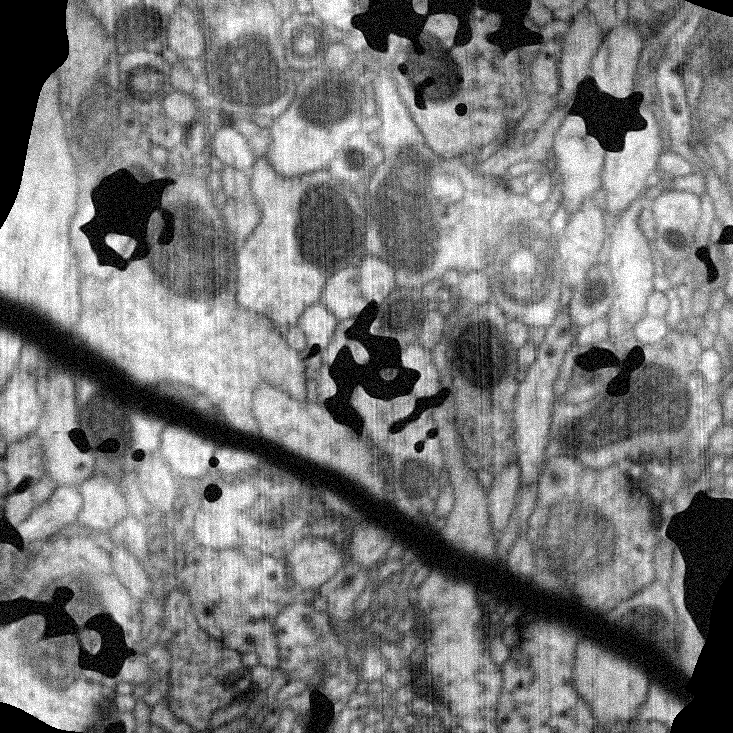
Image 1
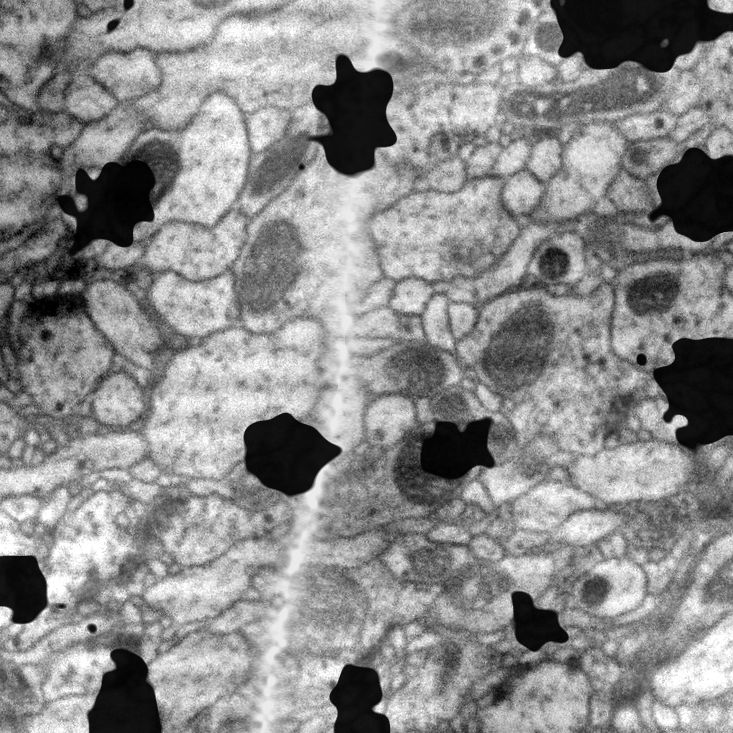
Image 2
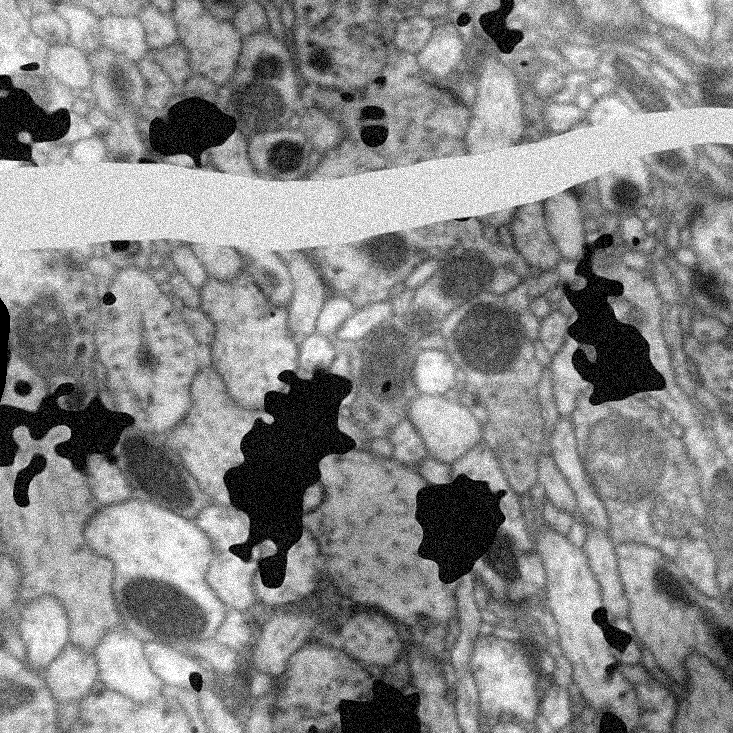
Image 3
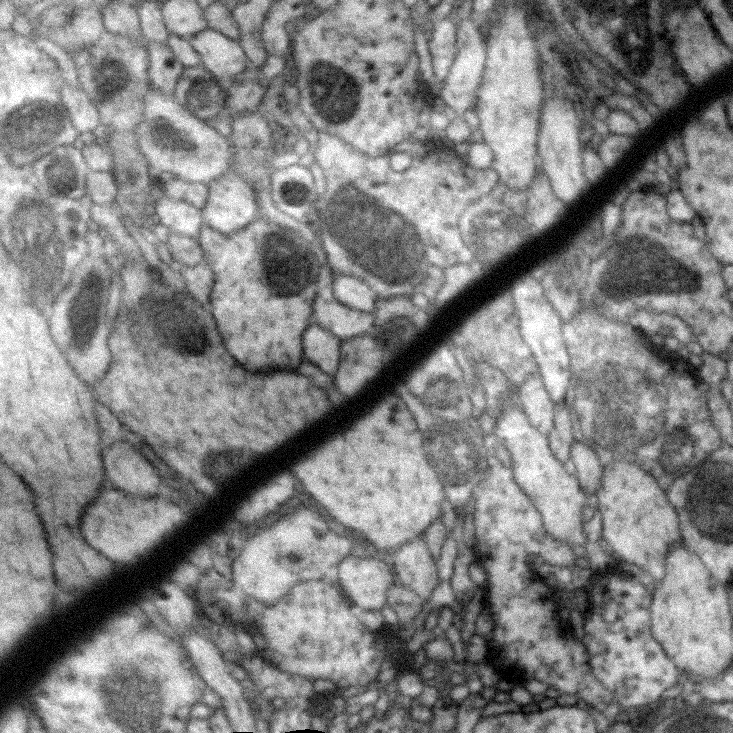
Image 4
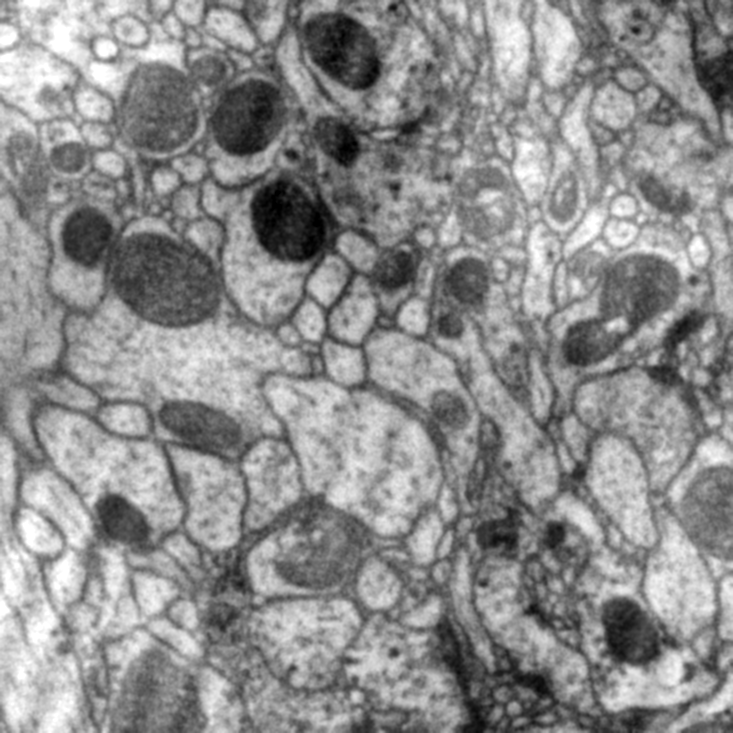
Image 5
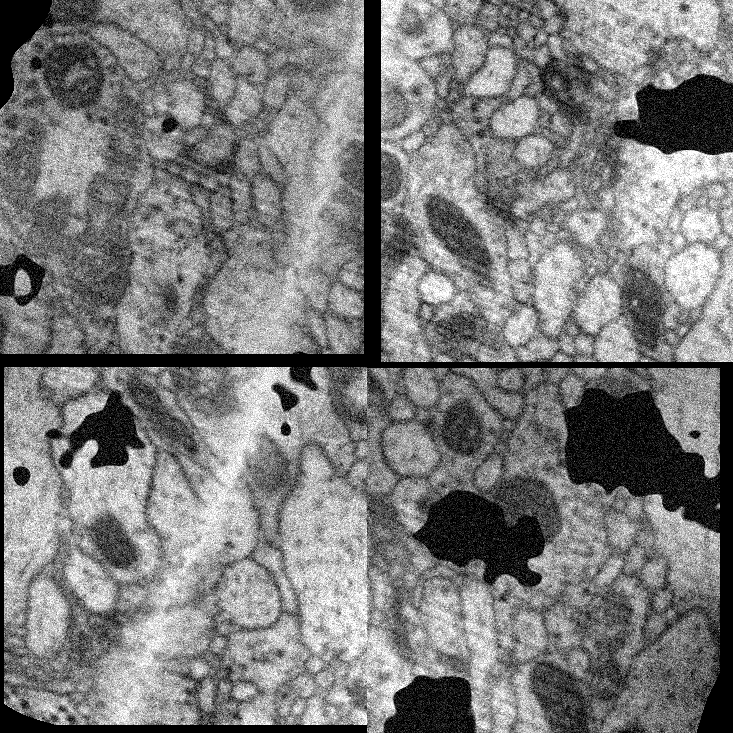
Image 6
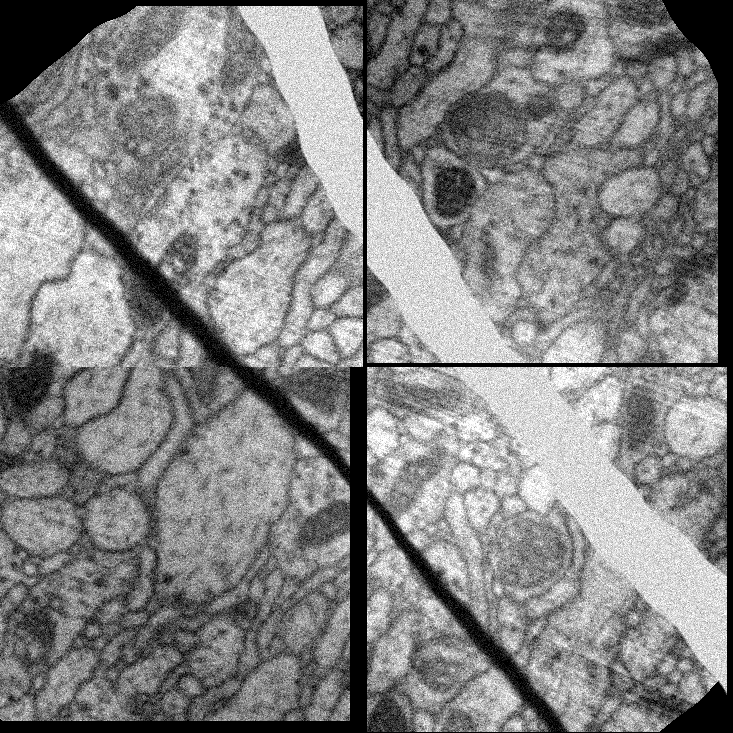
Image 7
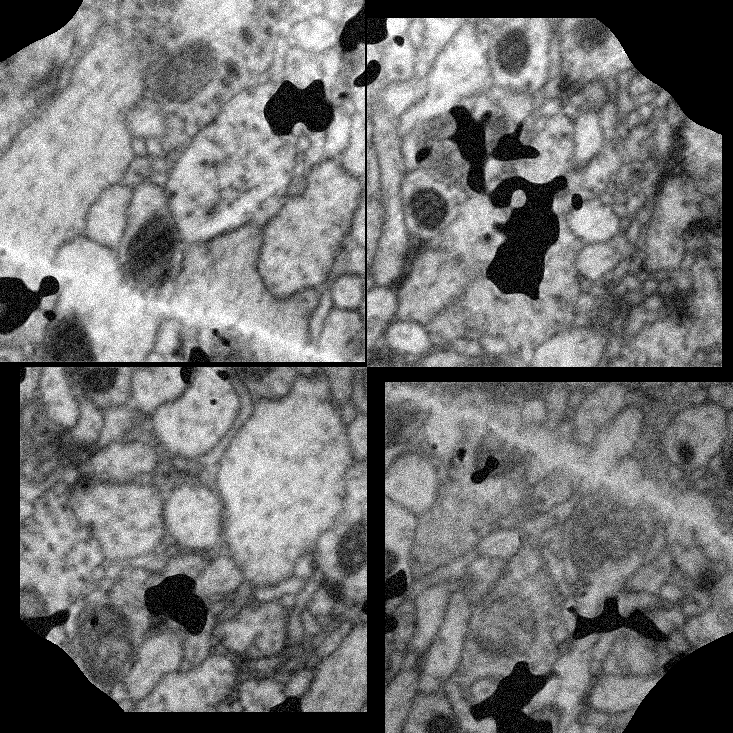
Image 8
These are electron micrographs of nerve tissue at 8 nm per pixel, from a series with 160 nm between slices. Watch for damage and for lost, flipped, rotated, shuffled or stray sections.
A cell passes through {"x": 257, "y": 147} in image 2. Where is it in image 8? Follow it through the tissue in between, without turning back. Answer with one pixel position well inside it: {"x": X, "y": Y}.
{"x": 106, "y": 223}

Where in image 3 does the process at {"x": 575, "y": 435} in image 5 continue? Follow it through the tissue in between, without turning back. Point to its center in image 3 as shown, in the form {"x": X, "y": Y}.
{"x": 603, "y": 556}

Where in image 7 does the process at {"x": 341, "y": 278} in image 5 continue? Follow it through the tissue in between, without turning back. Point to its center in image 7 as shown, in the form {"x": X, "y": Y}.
{"x": 389, "y": 356}

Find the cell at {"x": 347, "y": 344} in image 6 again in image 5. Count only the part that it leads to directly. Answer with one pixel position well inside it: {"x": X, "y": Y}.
{"x": 354, "y": 318}

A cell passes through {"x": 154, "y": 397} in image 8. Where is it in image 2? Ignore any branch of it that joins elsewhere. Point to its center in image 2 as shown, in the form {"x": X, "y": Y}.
{"x": 197, "y": 256}

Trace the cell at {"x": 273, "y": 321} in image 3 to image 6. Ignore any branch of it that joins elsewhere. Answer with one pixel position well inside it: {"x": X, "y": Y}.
{"x": 247, "y": 303}

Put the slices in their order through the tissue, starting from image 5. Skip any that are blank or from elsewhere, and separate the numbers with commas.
5, 1, 4, 2, 3, 8, 7, 6

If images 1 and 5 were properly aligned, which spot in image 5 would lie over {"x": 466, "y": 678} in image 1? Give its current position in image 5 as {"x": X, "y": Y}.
{"x": 552, "y": 669}

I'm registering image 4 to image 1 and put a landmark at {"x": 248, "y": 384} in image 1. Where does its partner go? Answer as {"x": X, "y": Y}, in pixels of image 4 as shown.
{"x": 281, "y": 427}

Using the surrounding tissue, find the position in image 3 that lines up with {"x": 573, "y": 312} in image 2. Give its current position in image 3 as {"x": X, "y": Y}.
{"x": 336, "y": 132}

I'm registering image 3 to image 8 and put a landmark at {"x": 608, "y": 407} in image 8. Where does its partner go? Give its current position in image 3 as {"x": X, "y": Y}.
{"x": 543, "y": 235}

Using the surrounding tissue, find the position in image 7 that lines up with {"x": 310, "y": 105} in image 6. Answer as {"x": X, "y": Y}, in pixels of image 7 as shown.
{"x": 440, "y": 102}

